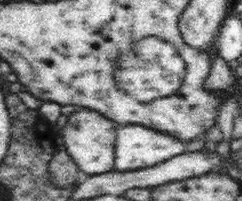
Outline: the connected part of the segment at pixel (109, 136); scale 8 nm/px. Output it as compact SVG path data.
M94 109L80 110L70 114L60 135L65 152L68 153L69 162L88 176L108 172L108 166L113 166L114 162L117 126Z

